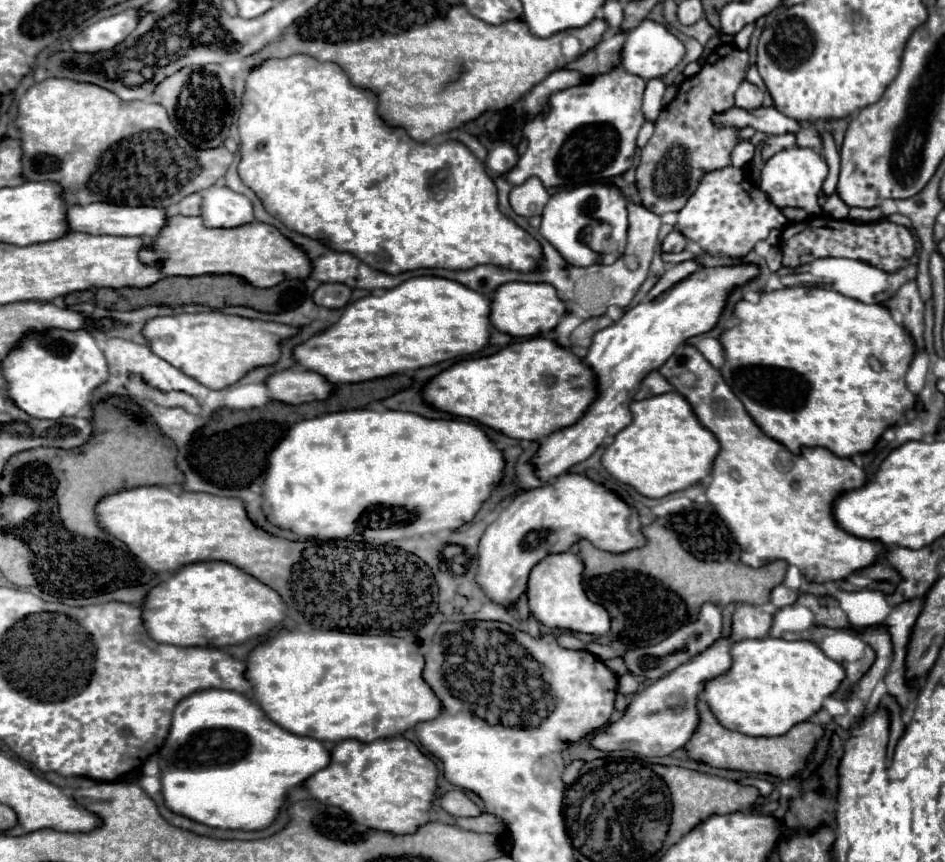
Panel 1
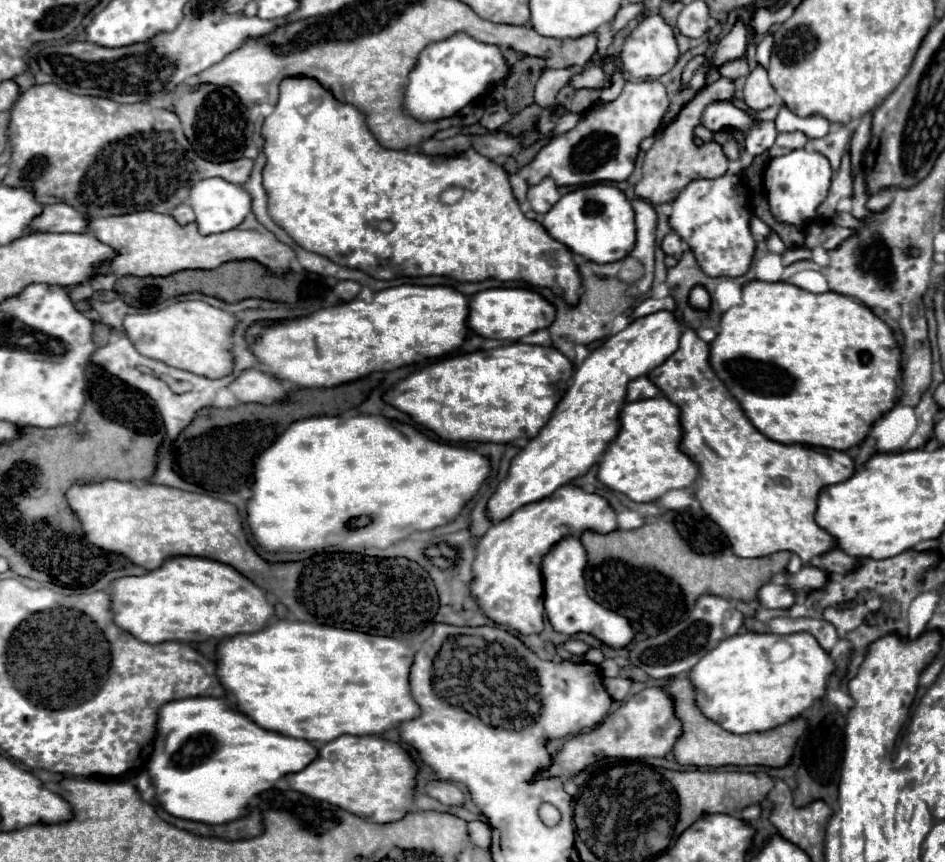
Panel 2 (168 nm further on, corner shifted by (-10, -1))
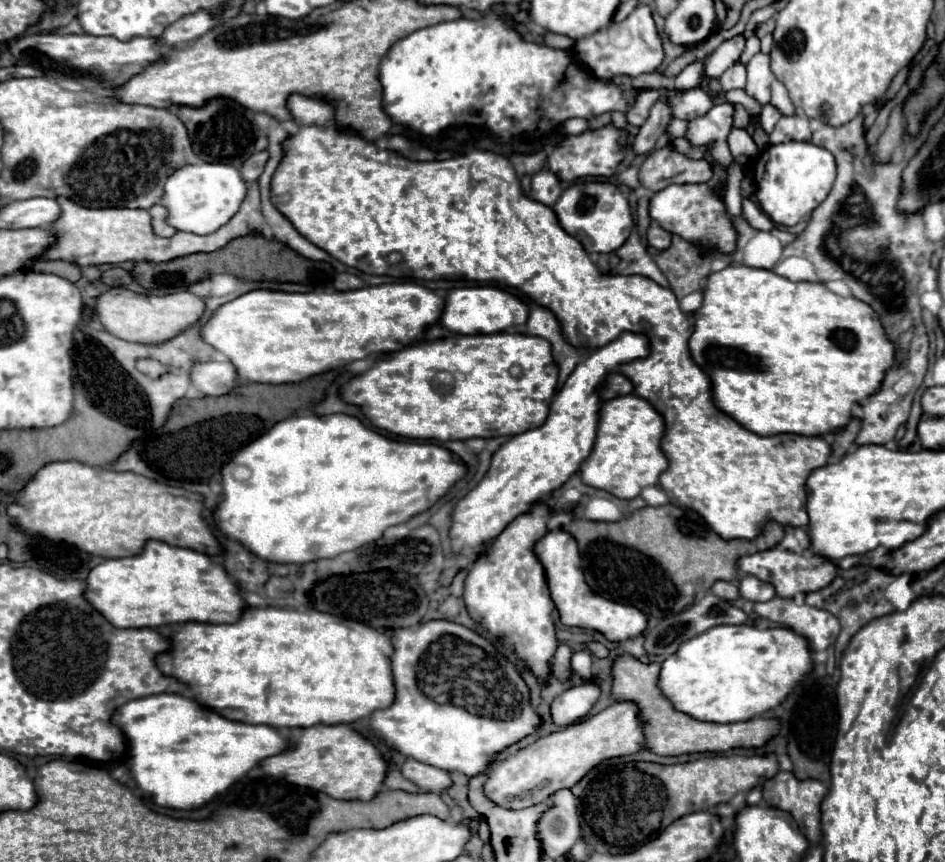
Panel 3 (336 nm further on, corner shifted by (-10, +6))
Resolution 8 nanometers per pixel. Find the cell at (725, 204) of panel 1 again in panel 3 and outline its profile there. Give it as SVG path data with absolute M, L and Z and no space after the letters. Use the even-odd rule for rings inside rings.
M668 185L650 199L650 217L666 231L676 233L688 241L700 241L700 245L712 245L722 253L734 249L736 231L728 213L724 213L724 203L716 195L706 195L706 185Z

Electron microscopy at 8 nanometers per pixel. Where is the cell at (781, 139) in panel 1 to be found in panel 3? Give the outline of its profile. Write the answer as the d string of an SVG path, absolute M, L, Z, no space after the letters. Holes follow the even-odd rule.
M796 113L796 115L782 115L776 127L770 133L770 143L786 143L786 141L810 141L812 131L808 127L808 117Z

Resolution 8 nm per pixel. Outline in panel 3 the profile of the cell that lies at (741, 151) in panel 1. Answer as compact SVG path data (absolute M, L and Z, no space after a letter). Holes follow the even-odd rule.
M764 105L762 107L762 113L760 113L760 123L762 123L762 127L764 127L764 131L766 133L770 133L772 129L774 129L774 125L776 125L776 121L782 117L782 113L774 107L774 105Z

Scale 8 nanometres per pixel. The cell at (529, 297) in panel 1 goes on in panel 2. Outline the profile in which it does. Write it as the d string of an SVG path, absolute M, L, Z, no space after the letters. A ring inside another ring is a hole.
M490 288L470 298L468 326L484 338L520 340L532 332L548 328L556 318L556 308L530 288Z

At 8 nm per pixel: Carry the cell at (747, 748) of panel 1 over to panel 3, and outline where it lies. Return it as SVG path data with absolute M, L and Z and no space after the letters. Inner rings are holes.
M624 653L616 655L612 663L612 697L614 701L632 701L640 711L640 723L646 735L646 749L656 755L684 755L684 753L722 753L734 747L762 747L772 735L778 733L780 723L768 717L754 717L740 723L720 725L720 723L702 723L686 713L676 713L670 701L656 689L660 665L642 663L634 655Z

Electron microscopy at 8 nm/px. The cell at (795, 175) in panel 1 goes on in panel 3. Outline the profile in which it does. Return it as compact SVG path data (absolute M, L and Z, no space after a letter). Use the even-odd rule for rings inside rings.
M788 141L780 145L768 145L754 161L754 183L756 183L756 199L762 211L776 223L784 227L794 227L802 219L806 219L830 193L836 179L836 163L832 153L826 149Z

